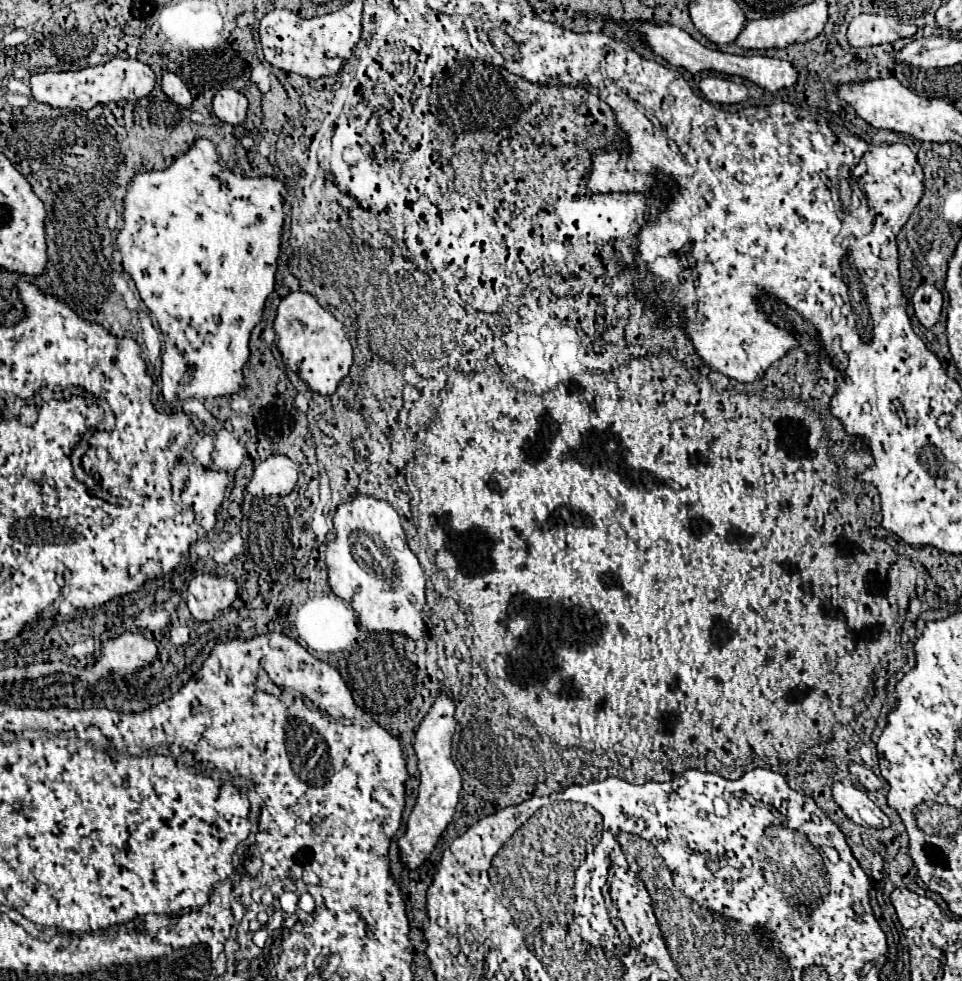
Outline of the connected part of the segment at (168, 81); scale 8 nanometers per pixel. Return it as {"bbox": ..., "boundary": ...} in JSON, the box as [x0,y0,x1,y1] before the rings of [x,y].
{"bbox":[162,73,192,109],"boundary":[[[164,73],[162,77],[162,91],[166,93],[166,97],[170,101],[174,101],[176,105],[184,107],[184,109],[190,109],[192,105],[192,95],[188,91],[188,87],[174,75],[174,73]]]}

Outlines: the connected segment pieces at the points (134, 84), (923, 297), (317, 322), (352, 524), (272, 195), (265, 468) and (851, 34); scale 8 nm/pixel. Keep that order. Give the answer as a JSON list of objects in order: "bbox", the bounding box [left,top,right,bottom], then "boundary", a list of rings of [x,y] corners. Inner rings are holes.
[{"bbox":[30,59,156,109],"boundary":[[[112,59],[104,65],[88,67],[82,71],[64,71],[64,73],[36,73],[30,79],[32,95],[36,101],[46,103],[54,109],[92,109],[94,105],[106,105],[110,101],[138,101],[148,97],[156,85],[154,71],[138,59]]]},{"bbox":[912,285,944,329],"boundary":[[[920,285],[912,297],[914,313],[916,313],[918,321],[928,329],[938,321],[942,303],[944,303],[942,293],[934,285]]]},{"bbox":[274,291,352,395],"boundary":[[[296,291],[280,301],[274,331],[286,367],[296,373],[308,389],[320,395],[332,395],[352,365],[352,345],[344,333],[344,325],[330,311],[322,309],[310,293]]]},{"bbox":[326,495,426,641],"boundary":[[[356,495],[348,499],[346,503],[338,505],[338,509],[332,513],[336,539],[328,543],[326,547],[326,563],[328,563],[328,581],[332,591],[348,601],[352,609],[358,613],[360,629],[368,633],[398,633],[412,641],[420,639],[424,635],[424,621],[422,621],[422,609],[426,605],[424,589],[426,579],[422,575],[422,567],[416,559],[416,555],[410,551],[406,543],[406,533],[400,525],[398,513],[386,503],[376,501],[368,495]]]},{"bbox":[118,139,284,403],"boundary":[[[198,139],[192,149],[178,157],[168,169],[164,171],[150,171],[150,173],[138,173],[134,181],[128,187],[128,197],[122,207],[124,215],[124,229],[118,233],[118,245],[122,253],[122,265],[124,271],[132,275],[142,301],[146,307],[156,315],[158,325],[164,333],[164,351],[162,351],[162,395],[166,403],[186,397],[196,399],[214,399],[220,395],[232,395],[240,389],[242,381],[242,367],[246,365],[250,351],[248,351],[248,339],[250,331],[256,323],[262,319],[266,297],[274,291],[274,273],[276,273],[276,257],[280,251],[280,237],[282,237],[282,223],[284,223],[284,211],[282,211],[282,195],[280,191],[284,185],[274,177],[260,177],[250,179],[242,175],[234,175],[230,169],[222,167],[218,163],[218,155],[214,153],[214,143],[208,139]]]},{"bbox":[248,455,298,497],"boundary":[[[274,455],[254,469],[248,493],[256,497],[266,497],[266,495],[284,497],[294,491],[296,481],[298,481],[296,465],[284,455]]]},{"bbox":[848,15,916,47],"boundary":[[[858,15],[848,25],[848,43],[852,47],[870,47],[882,43],[894,43],[896,39],[914,37],[916,25],[904,25],[894,17],[882,15]]]}]

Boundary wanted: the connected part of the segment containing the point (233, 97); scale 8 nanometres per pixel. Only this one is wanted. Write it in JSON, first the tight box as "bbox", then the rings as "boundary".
{"bbox":[212,89,248,125],"boundary":[[[220,89],[214,95],[212,101],[212,109],[218,115],[220,121],[230,123],[230,125],[240,125],[246,119],[246,111],[248,111],[248,101],[240,91],[234,89]]]}

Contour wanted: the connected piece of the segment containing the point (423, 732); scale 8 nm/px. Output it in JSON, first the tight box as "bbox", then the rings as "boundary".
{"bbox":[398,691,462,869],"boundary":[[[440,691],[438,699],[434,701],[432,709],[424,717],[416,739],[414,739],[414,751],[418,757],[418,771],[420,771],[420,793],[416,799],[416,805],[410,813],[406,833],[398,839],[398,849],[400,849],[400,861],[408,869],[420,869],[428,855],[432,853],[438,837],[450,823],[456,803],[458,803],[458,793],[462,791],[462,779],[460,771],[456,769],[450,747],[452,747],[452,735],[454,735],[454,701],[448,697],[448,691]]]}

